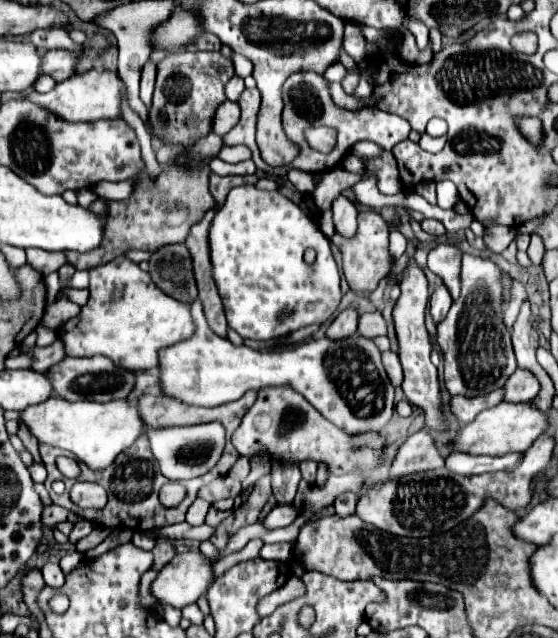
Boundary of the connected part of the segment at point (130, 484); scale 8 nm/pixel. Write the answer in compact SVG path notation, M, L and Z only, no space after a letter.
M140 436L140 440L136 440L136 444L132 444L132 448L126 448L124 452L120 452L120 456L116 456L114 464L104 468L104 472L92 472L92 470L84 470L82 478L100 484L102 488L108 490L108 504L104 510L98 512L98 524L106 526L106 528L130 528L130 530L154 530L166 524L176 524L176 522L184 522L184 516L190 508L190 504L196 500L198 490L208 484L212 480L212 476L226 476L232 464L232 456L230 452L224 454L224 458L214 466L212 472L192 478L188 482L188 498L178 506L178 508L164 508L158 500L158 492L160 486L166 482L166 478L162 476L156 458L152 456L152 450L148 448L148 438Z

